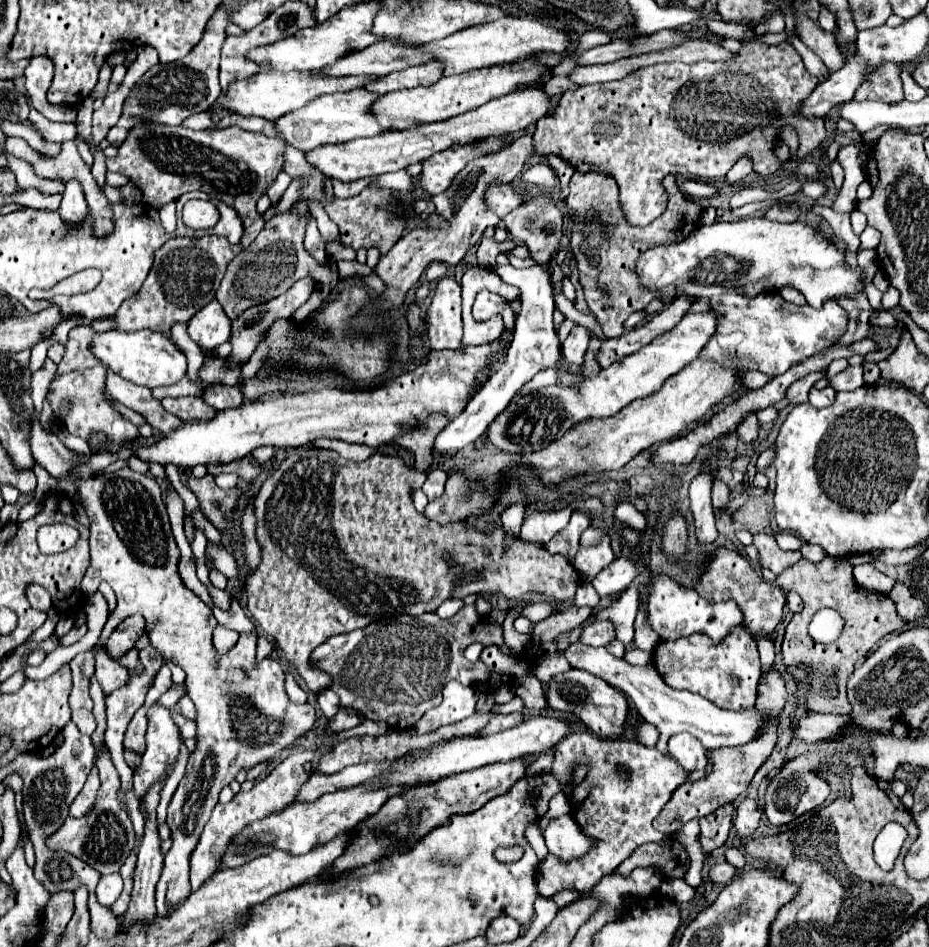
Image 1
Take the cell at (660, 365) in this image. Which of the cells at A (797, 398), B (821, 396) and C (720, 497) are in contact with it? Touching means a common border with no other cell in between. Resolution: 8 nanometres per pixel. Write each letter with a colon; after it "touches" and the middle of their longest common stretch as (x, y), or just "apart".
A: apart
B: apart
C: apart

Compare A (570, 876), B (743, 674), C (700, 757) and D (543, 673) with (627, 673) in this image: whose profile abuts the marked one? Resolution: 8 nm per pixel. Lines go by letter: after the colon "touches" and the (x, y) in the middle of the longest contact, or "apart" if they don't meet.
A: touches (660, 751)
B: touches (698, 694)
C: touches (689, 734)
D: touches (567, 659)

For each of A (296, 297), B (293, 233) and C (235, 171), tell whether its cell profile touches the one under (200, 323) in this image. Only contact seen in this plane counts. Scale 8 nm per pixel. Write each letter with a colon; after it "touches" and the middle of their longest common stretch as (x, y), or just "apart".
A: touches (230, 331)
B: touches (223, 309)
C: apart

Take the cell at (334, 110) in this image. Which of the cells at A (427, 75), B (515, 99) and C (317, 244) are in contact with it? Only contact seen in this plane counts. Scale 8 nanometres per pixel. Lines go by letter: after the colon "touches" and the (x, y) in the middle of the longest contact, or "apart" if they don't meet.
A: touches (370, 92)
B: touches (344, 142)
C: apart

